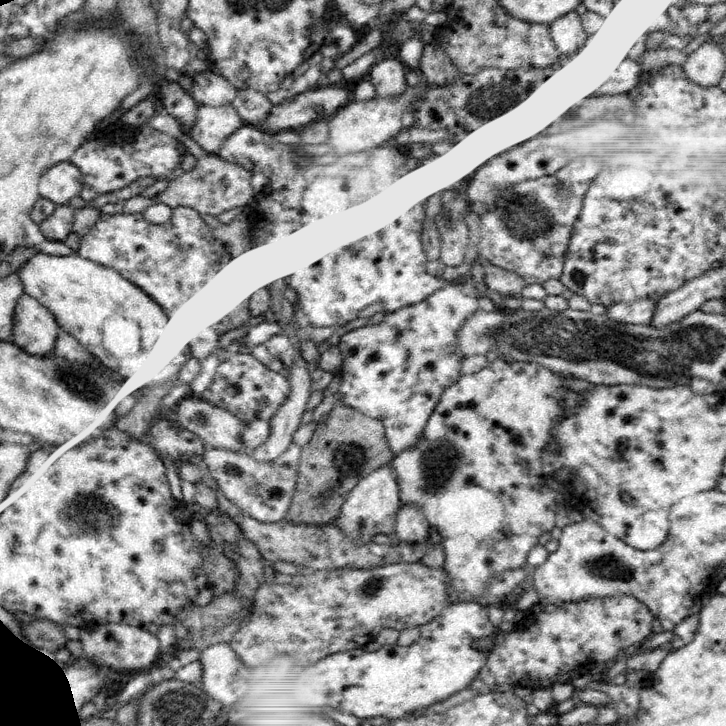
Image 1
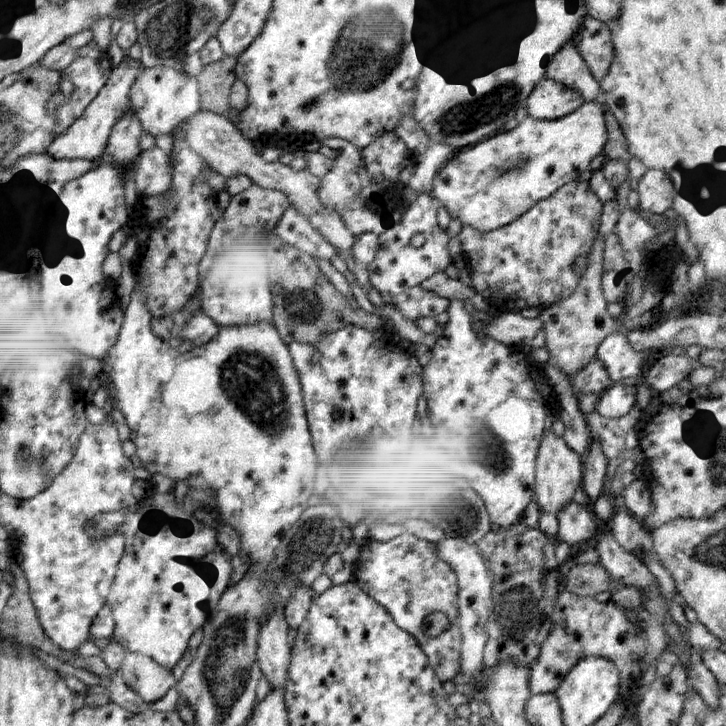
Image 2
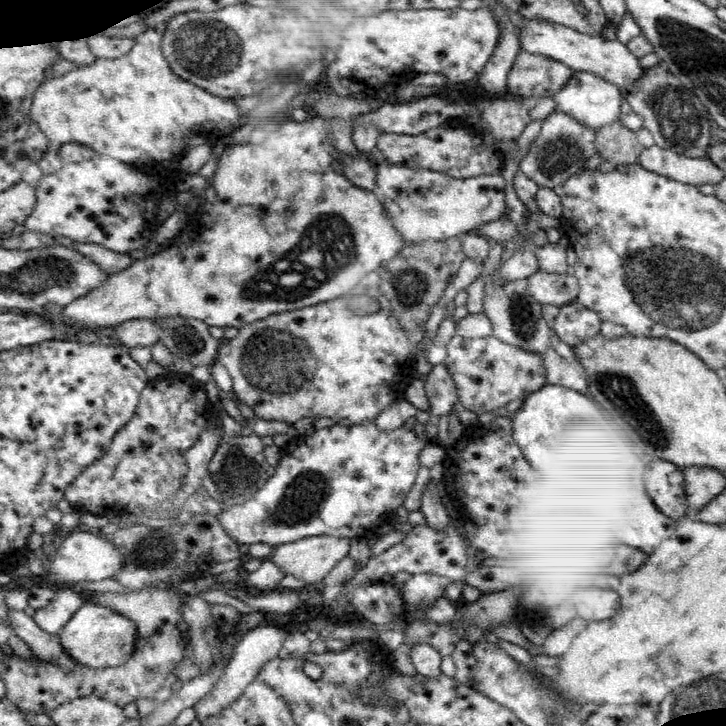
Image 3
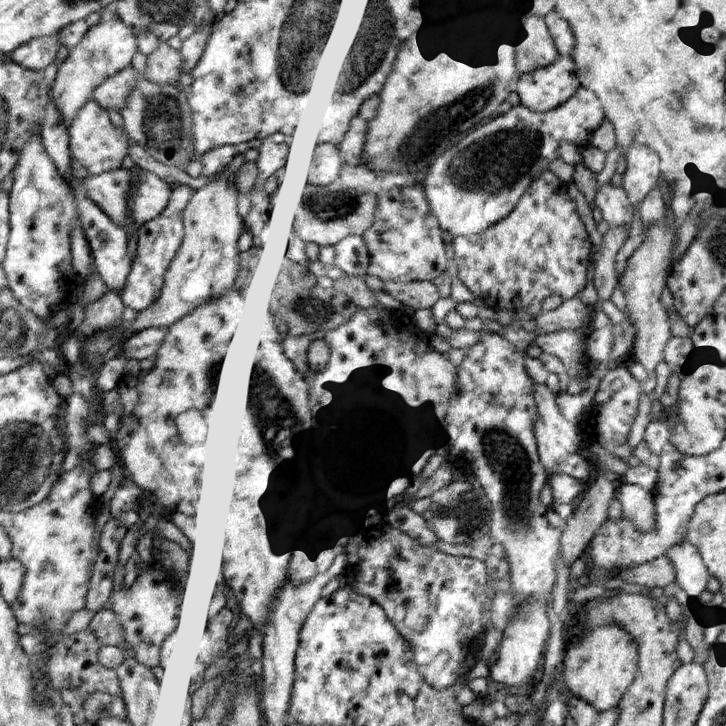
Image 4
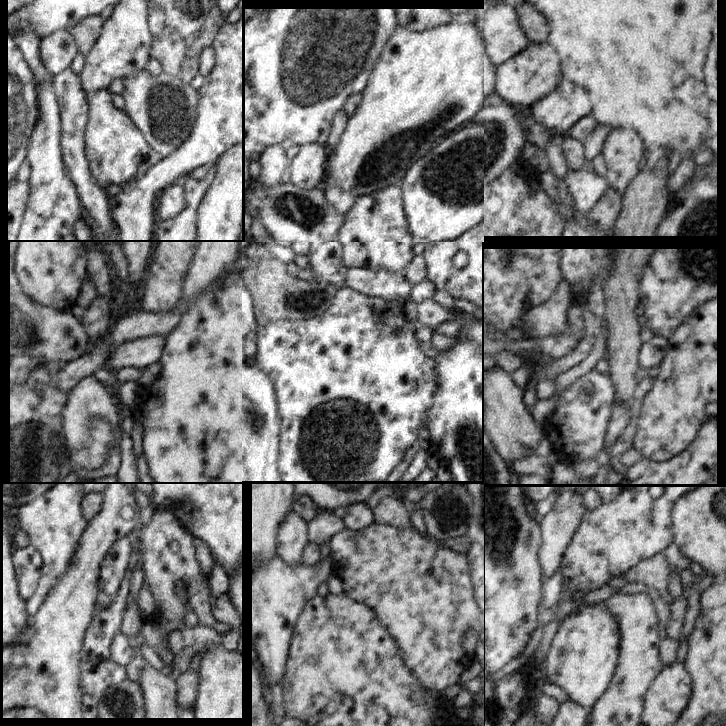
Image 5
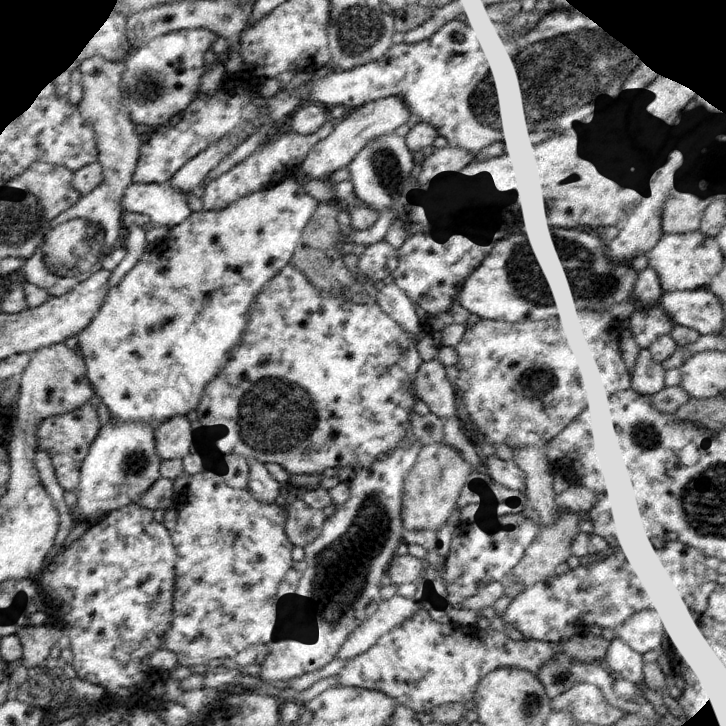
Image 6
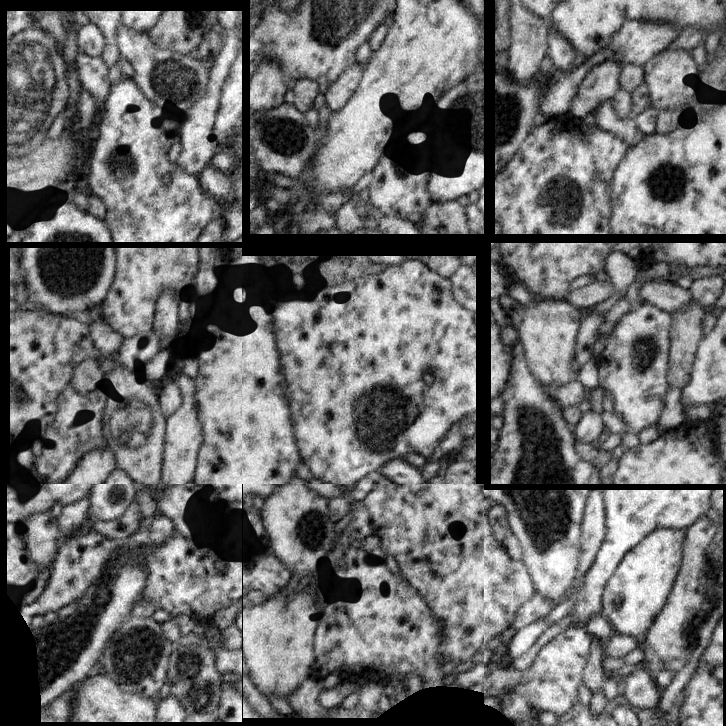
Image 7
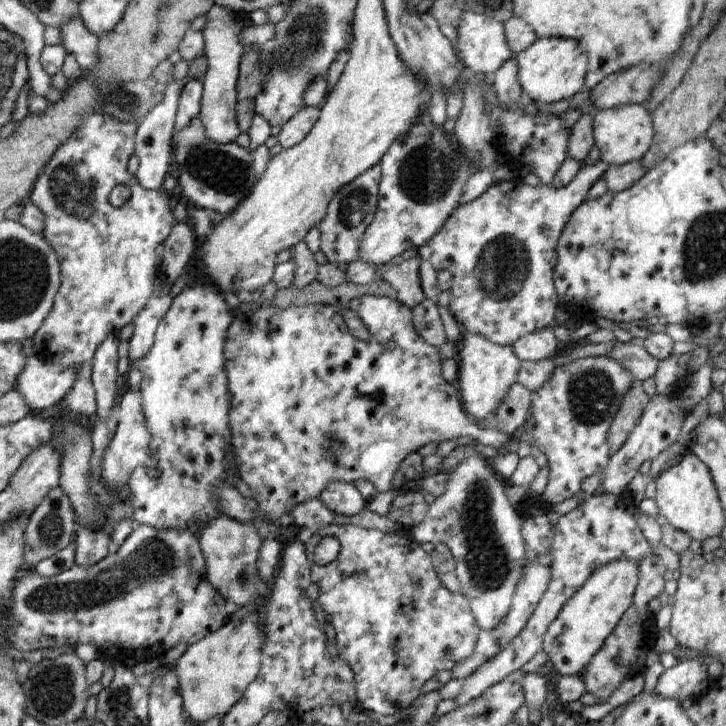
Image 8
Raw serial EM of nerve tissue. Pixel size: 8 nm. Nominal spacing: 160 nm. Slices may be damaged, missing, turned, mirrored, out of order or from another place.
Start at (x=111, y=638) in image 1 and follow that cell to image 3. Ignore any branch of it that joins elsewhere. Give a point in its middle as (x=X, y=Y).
(x=676, y=168)

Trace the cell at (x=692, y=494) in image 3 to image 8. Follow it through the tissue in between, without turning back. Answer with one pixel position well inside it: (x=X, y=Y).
(x=481, y=40)

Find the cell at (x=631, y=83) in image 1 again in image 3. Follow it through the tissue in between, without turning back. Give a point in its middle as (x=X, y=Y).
(x=82, y=558)

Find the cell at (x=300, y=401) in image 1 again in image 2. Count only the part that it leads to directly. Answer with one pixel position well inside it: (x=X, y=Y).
(x=226, y=149)

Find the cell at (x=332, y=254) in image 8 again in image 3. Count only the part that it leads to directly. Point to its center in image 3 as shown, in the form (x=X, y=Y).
(x=486, y=374)

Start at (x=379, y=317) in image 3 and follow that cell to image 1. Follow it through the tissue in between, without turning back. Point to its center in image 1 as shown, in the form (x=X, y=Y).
(x=396, y=368)

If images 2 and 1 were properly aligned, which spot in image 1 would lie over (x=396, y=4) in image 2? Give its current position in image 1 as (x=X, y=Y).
(x=32, y=518)

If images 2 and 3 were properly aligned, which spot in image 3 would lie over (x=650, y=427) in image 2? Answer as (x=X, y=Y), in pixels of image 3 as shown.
(x=364, y=650)

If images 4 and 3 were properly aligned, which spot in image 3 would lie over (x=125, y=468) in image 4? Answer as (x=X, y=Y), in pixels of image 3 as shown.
(x=220, y=155)

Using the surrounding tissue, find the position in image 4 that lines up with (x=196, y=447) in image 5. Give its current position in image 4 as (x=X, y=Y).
(x=175, y=446)

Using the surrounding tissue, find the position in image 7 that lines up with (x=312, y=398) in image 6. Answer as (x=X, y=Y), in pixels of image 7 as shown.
(x=396, y=379)

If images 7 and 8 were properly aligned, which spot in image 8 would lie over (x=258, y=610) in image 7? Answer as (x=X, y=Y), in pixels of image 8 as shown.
(x=196, y=652)

